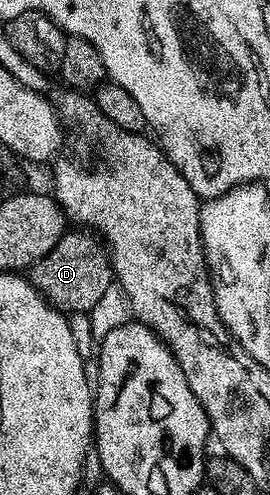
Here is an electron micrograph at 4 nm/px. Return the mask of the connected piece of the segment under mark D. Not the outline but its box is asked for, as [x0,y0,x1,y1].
[26,228,114,316]

